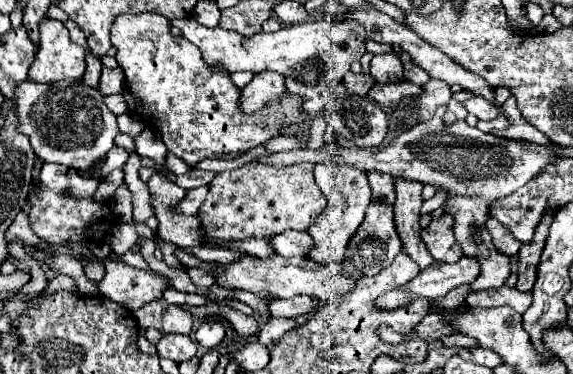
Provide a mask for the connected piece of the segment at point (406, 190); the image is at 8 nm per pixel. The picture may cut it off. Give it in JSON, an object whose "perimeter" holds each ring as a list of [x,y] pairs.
{"perimeter":[[[395,178],[395,190],[397,190],[395,226],[403,242],[403,250],[423,270],[429,264],[433,264],[433,256],[429,256],[429,250],[425,248],[425,242],[421,240],[421,228],[419,228],[419,210],[423,204],[421,188],[423,188],[421,182]]]}

